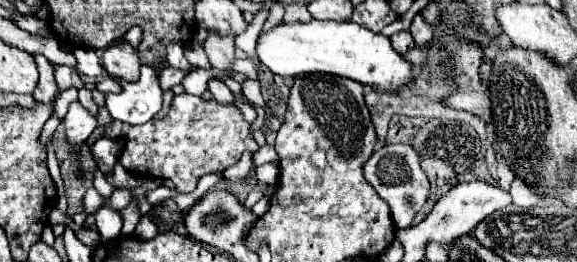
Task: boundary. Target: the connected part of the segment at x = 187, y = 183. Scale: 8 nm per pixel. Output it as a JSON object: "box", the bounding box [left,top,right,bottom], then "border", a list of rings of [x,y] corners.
{"box":[105,94,257,194],"border":[[[175,94],[171,110],[161,120],[149,120],[141,126],[113,122],[105,128],[105,136],[125,136],[123,168],[133,174],[159,174],[175,184],[177,192],[187,194],[195,190],[199,179],[209,172],[223,172],[233,166],[245,150],[257,152],[257,142],[249,132],[251,124],[243,118],[235,104],[219,104],[217,100],[203,100],[193,94]]]}

